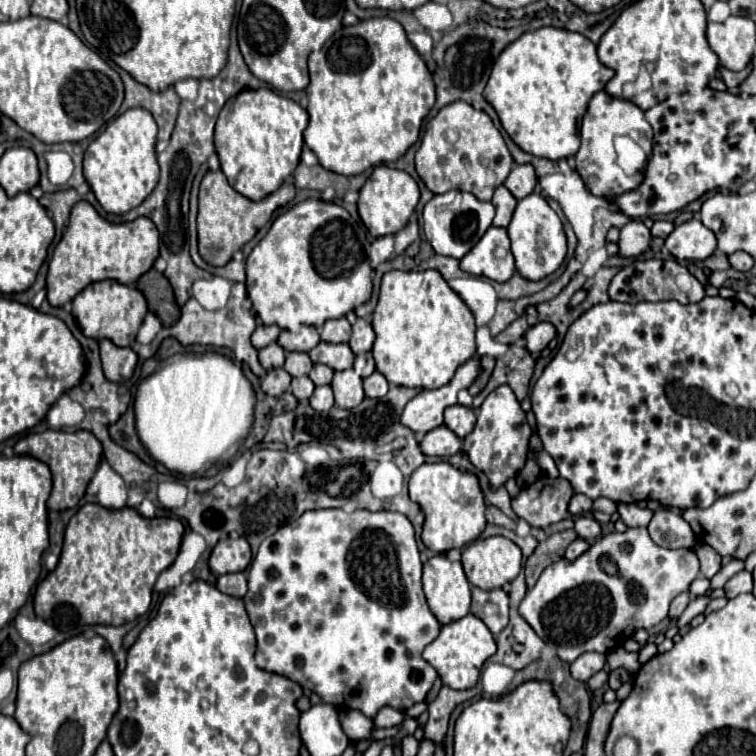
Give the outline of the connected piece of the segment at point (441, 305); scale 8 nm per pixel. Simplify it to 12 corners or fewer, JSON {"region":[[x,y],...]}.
{"region":[[388,271],[372,313],[376,371],[438,389],[476,355],[442,275]]}

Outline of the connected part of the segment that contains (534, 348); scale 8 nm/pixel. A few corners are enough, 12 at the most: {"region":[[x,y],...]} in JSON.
{"region":[[536,323],[526,331],[526,349],[532,355],[556,335],[554,325]]}

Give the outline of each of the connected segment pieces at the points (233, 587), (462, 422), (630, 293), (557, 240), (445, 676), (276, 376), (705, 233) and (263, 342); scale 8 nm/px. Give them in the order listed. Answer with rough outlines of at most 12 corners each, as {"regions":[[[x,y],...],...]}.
{"regions":[[[244,573],[220,575],[216,581],[218,591],[244,597]],[[464,405],[444,411],[444,425],[460,439],[472,433],[476,413]],[[634,261],[610,301],[698,303],[704,285],[676,261]],[[542,195],[520,199],[506,231],[516,271],[540,281],[566,257]],[[466,615],[442,627],[422,657],[450,689],[476,685],[496,653],[488,627]],[[272,369],[262,381],[266,395],[288,391],[292,377],[284,369]],[[700,219],[668,235],[666,249],[676,259],[706,259],[716,237]],[[258,325],[252,345],[262,349],[280,335],[278,325]]]}

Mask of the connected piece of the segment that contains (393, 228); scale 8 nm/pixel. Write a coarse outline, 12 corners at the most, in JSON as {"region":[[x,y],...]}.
{"region":[[380,165],[360,189],[372,237],[394,235],[420,199],[408,173]]}

